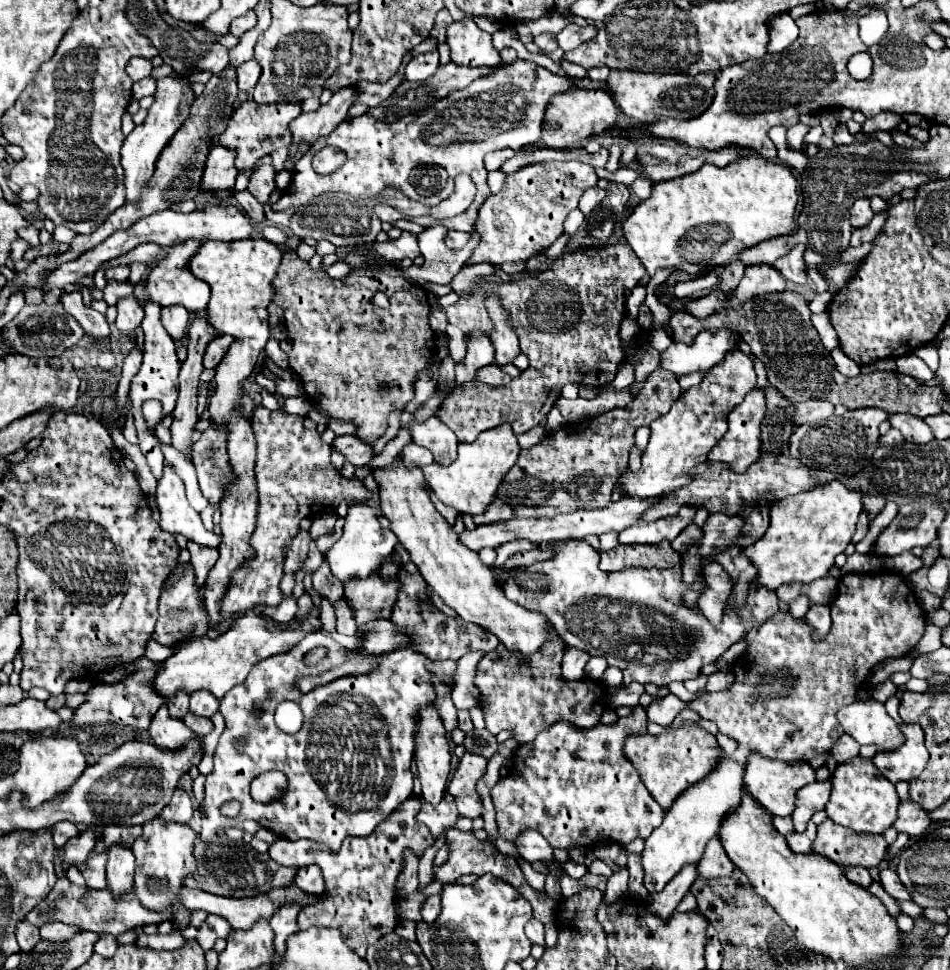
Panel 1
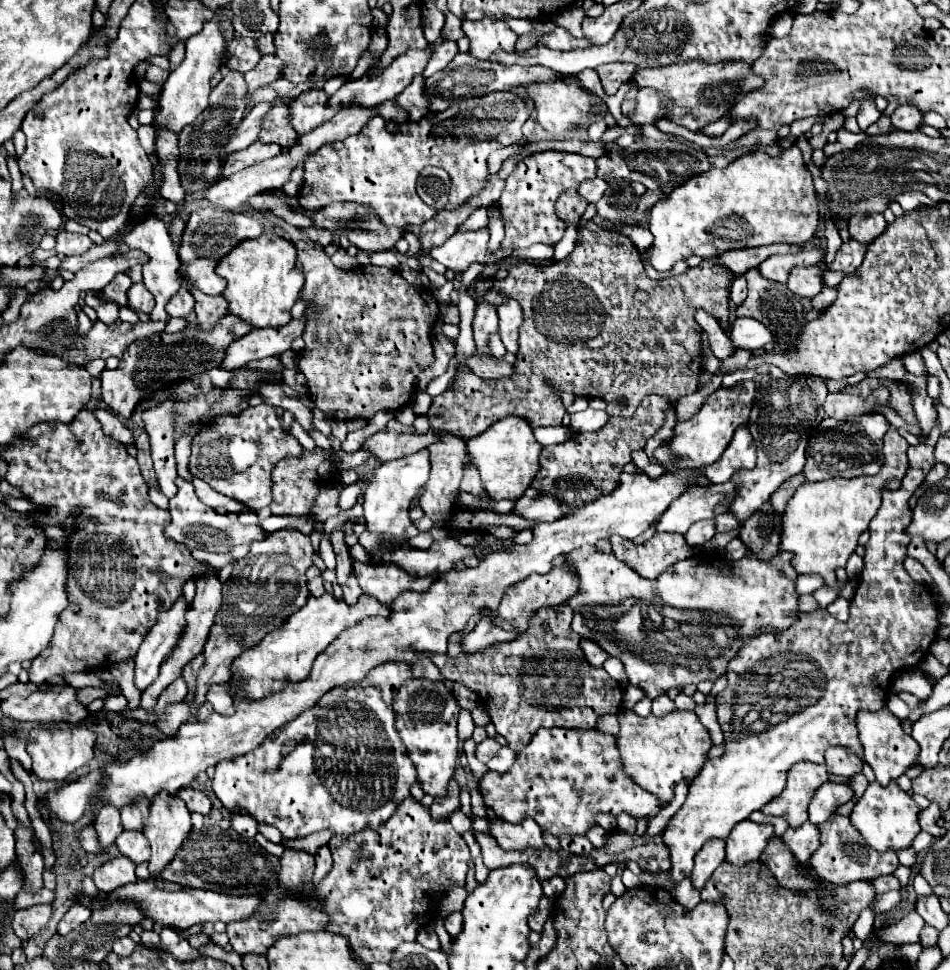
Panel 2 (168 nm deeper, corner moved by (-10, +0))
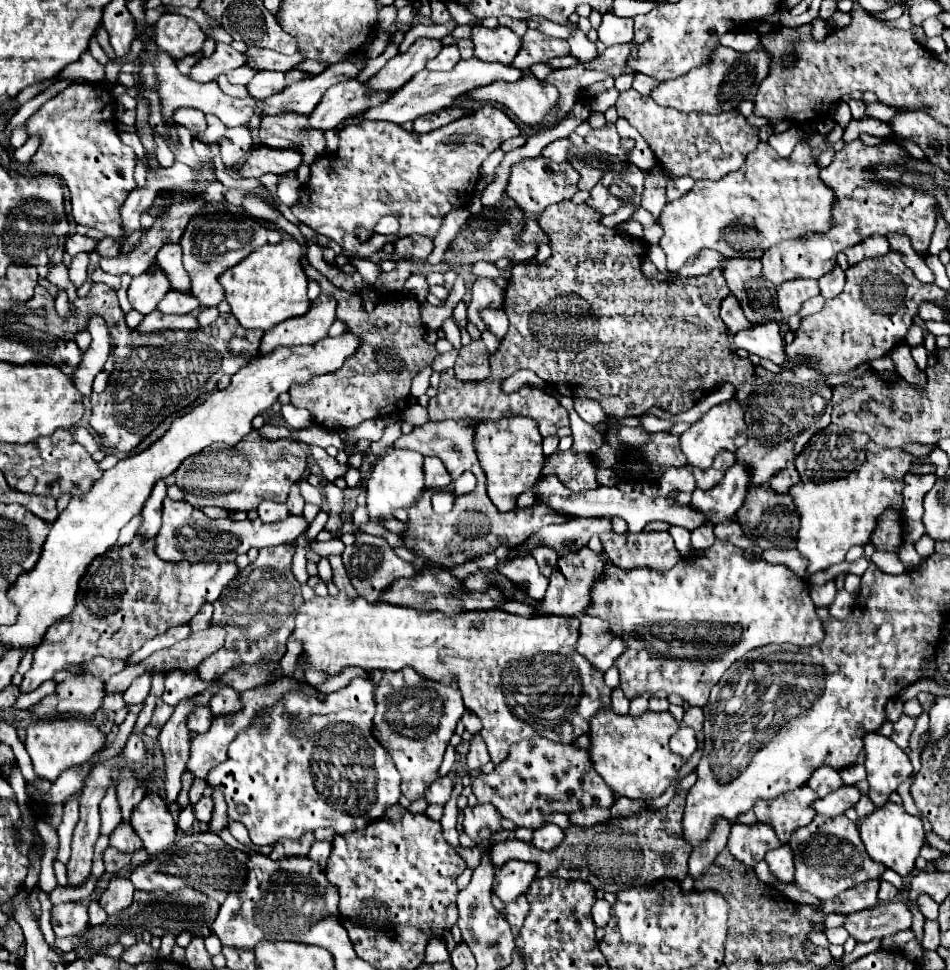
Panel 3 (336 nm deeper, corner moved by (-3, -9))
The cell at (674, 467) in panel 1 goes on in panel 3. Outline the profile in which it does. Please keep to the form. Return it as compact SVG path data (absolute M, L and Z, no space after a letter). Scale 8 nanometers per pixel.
M732 398L728 402L722 402L714 408L710 408L700 420L696 420L688 432L680 436L680 448L684 456L688 458L688 464L700 470L708 470L720 450L736 452L740 446L746 444L746 422L744 422L744 410L742 406Z

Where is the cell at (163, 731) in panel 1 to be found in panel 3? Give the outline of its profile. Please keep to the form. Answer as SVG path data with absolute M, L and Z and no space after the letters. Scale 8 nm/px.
M158 700L158 706L156 706L156 710L154 710L154 718L152 718L152 722L150 722L150 726L154 726L154 728L162 728L164 724L166 724L166 720L172 716L172 706L168 706L168 704L164 704L162 700Z

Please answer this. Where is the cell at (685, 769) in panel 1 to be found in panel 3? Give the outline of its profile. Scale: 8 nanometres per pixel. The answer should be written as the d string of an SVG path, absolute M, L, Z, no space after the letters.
M600 710L594 716L594 722L590 724L590 758L594 762L596 772L606 780L606 784L620 796L632 798L632 800L654 800L662 796L676 780L680 766L684 764L680 754L674 754L668 746L668 738L680 730L680 724L674 720L670 712L646 712L640 718L630 716L618 716L612 710Z

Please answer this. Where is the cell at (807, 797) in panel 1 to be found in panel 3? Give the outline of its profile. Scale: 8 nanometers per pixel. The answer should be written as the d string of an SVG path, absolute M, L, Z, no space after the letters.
M842 786L838 788L834 794L828 794L826 798L820 798L812 804L812 808L816 810L816 814L820 816L840 816L844 814L848 808L852 808L860 798L860 792L856 786Z

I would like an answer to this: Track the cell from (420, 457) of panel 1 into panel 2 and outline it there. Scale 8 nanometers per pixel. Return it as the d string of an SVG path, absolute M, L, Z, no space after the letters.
M421 449L417 453L405 455L397 461L385 461L375 467L373 477L369 479L369 485L363 493L365 503L365 525L371 531L391 531L395 535L407 535L407 529L411 527L409 519L409 505L419 495L421 487L429 479L429 451Z

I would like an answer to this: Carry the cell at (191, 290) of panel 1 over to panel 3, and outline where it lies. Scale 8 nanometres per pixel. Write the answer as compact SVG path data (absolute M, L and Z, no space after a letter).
M210 214L208 220L204 218L188 224L180 246L184 250L184 268L190 274L192 280L192 294L200 300L200 306L210 308L218 306L224 300L224 288L218 284L218 276L238 264L244 256L258 250L264 244L278 244L282 240L282 234L278 230L270 230L260 226L252 216L248 214Z

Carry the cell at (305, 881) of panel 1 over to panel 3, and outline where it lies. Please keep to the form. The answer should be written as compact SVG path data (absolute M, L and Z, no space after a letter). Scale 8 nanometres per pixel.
M314 842L314 846L310 848L310 854L308 858L316 864L320 864L320 868L326 868L326 860L328 860L328 854L330 854L330 848L332 844L330 842Z

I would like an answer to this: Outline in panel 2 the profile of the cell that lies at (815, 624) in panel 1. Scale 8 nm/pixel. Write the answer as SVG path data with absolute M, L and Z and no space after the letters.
M839 597L837 601L833 601L833 603L827 607L827 611L829 611L835 619L839 619L839 621L847 621L847 619L849 619L849 601L847 601L845 597Z

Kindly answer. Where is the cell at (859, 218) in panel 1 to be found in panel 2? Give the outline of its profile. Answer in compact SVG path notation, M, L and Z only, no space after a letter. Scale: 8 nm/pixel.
M871 215L871 217L853 217L849 221L849 233L851 239L869 245L873 239L879 237L879 233L885 233L887 221L883 215Z

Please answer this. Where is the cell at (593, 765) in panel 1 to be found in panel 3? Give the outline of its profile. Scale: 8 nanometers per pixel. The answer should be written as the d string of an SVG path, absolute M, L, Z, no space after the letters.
M546 738L522 740L518 746L510 746L510 754L502 760L494 772L476 774L472 778L472 792L478 804L490 802L504 818L512 820L516 826L540 828L546 824L546 816L554 812L576 812L582 808L598 806L612 808L614 794L602 776L594 770L590 752L574 744L558 744Z

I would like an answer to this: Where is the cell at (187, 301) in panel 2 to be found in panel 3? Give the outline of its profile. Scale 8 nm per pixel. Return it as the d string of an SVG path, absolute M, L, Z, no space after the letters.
M166 292L166 296L158 302L158 310L164 314L188 314L198 308L198 300L192 294L180 294L180 292Z

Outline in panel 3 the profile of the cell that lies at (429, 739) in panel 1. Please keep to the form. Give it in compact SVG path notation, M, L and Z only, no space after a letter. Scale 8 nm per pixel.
M410 668L398 672L376 670L370 674L370 680L376 682L374 736L390 752L402 776L402 794L410 802L420 800L424 798L426 788L440 778L438 770L442 764L444 746L448 746L450 736L456 730L456 722L466 712L462 692L454 684L442 686L440 682L422 678Z

